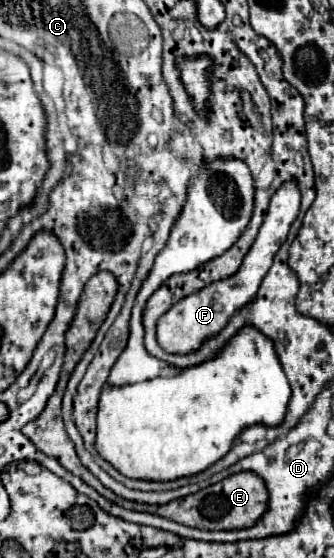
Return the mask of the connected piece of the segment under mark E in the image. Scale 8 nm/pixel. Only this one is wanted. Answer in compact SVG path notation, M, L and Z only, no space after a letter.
M238 473L226 477L224 481L200 489L194 495L176 499L168 503L168 511L160 511L160 517L172 519L176 523L204 529L204 531L238 531L254 527L262 515L268 511L268 487L256 473Z

